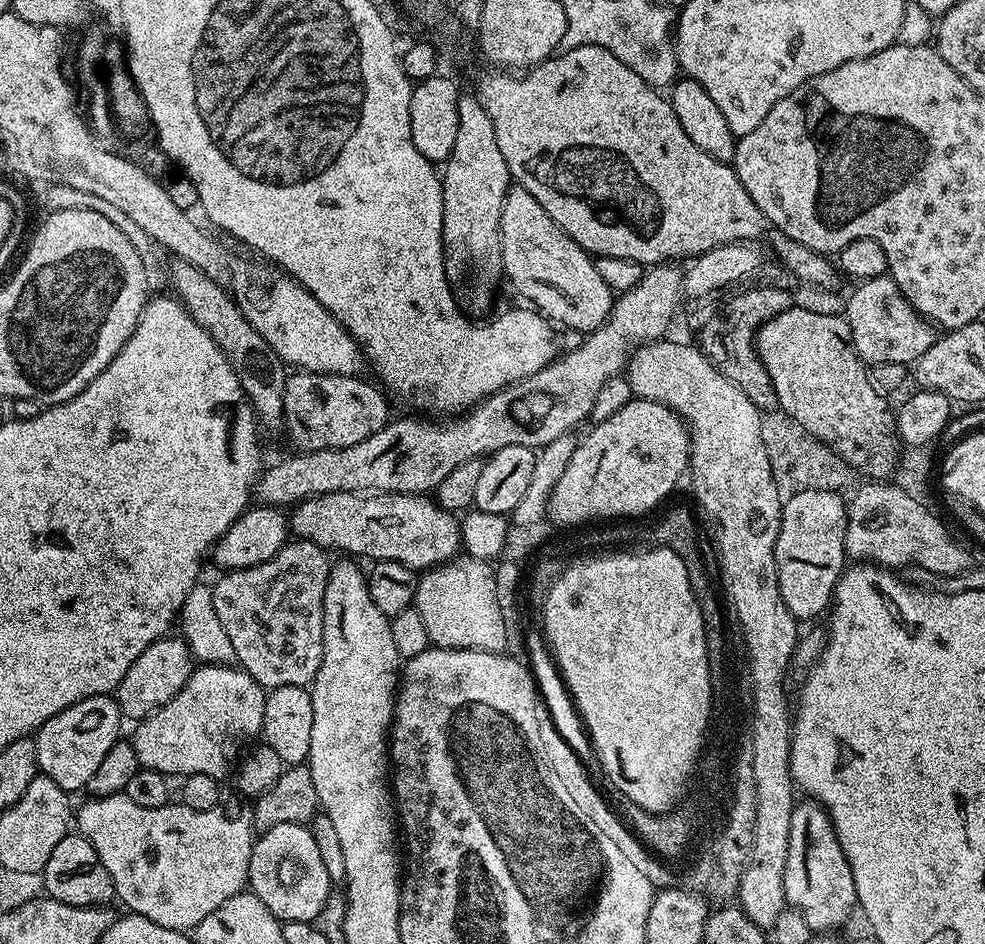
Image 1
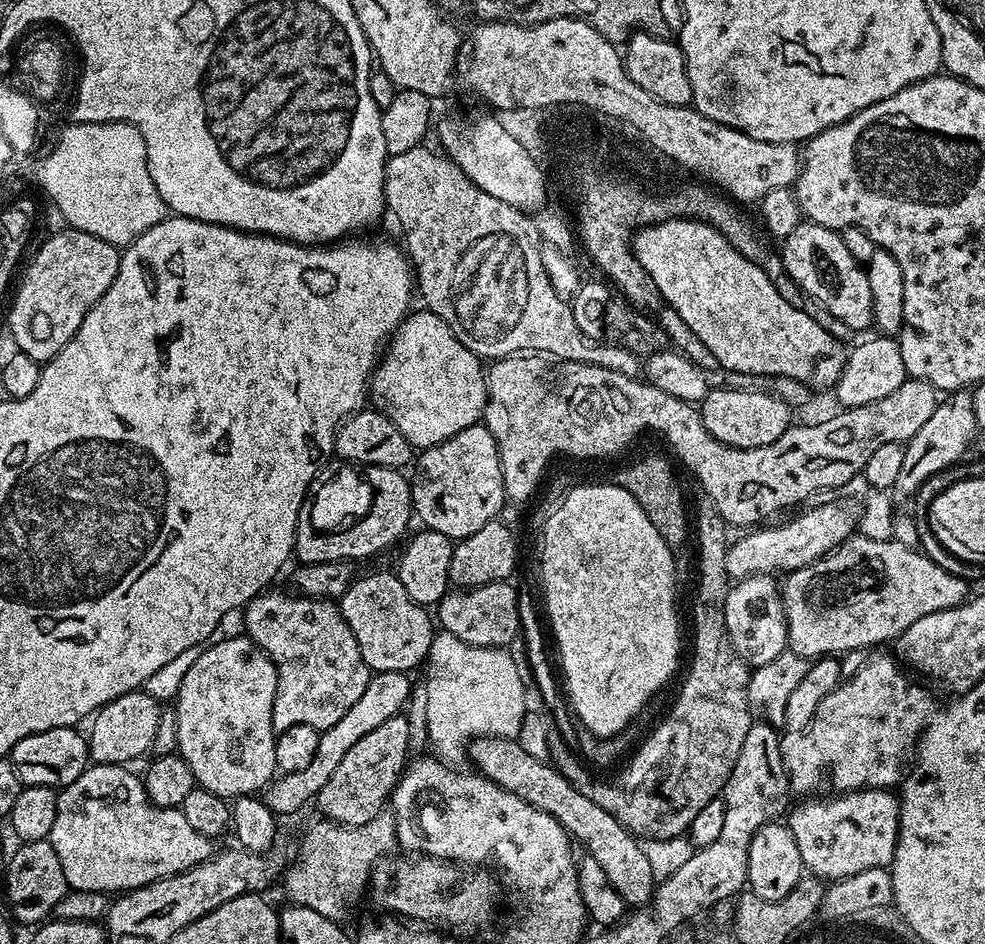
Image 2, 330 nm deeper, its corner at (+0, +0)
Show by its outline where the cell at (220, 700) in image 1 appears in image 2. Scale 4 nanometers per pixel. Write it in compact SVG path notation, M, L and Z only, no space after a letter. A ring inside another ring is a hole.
M247 635L235 636L217 644L209 643L201 651L198 662L186 670L186 678L182 678L182 686L174 701L178 730L176 752L186 762L186 766L190 766L192 779L199 787L225 798L251 796L267 789L278 772L278 733L272 721L275 697L276 668L272 665L272 659Z

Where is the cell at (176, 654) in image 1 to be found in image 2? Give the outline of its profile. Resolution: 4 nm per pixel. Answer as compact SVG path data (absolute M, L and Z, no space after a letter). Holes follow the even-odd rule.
M143 690L115 696L91 717L92 733L89 731L86 736L91 759L98 764L131 765L131 760L138 759L143 752L147 753L151 749L161 711L161 701Z

